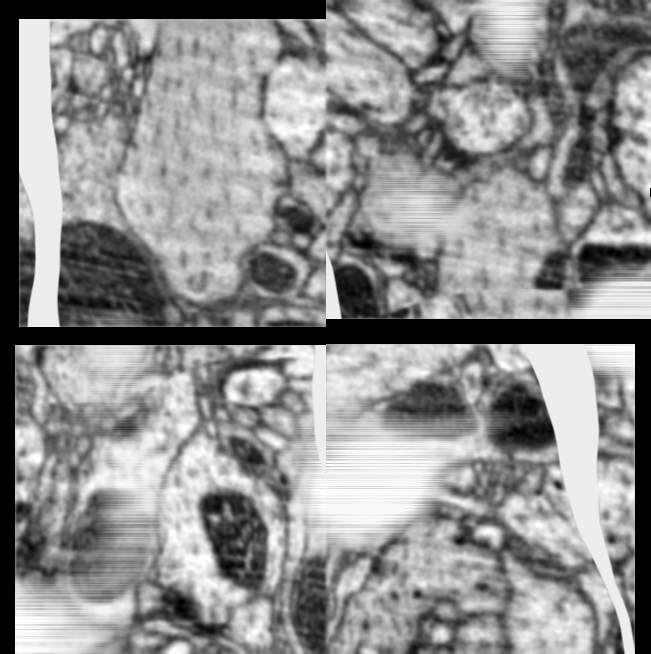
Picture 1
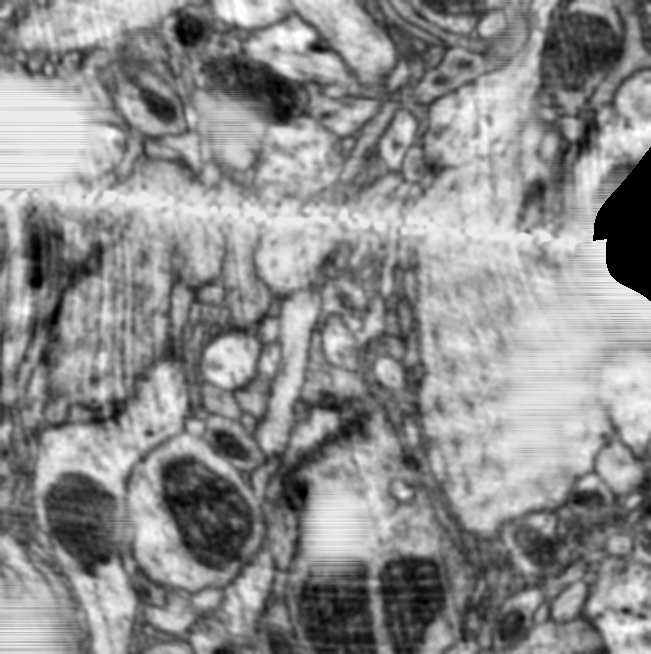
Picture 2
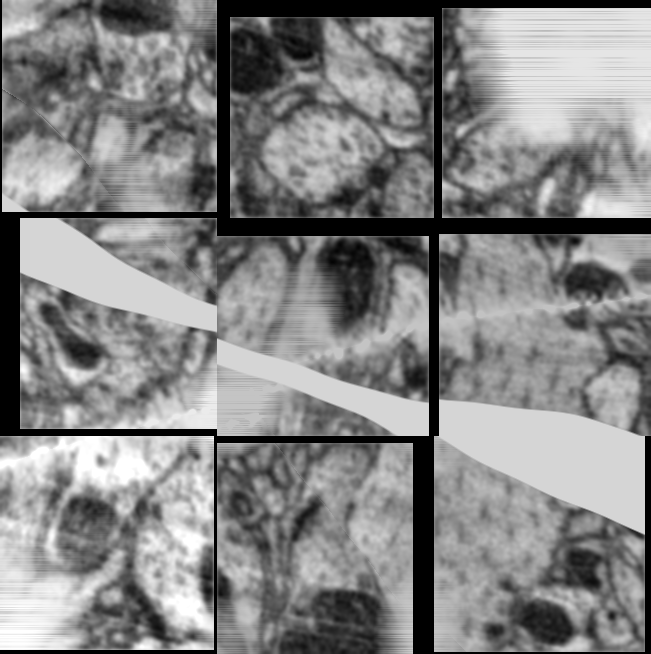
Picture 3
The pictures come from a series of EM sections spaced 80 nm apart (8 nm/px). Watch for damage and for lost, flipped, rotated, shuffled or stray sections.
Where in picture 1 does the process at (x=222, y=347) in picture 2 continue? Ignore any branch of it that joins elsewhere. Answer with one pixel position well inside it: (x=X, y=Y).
(x=252, y=387)

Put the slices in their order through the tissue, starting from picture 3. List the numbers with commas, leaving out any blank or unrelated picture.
3, 1, 2

